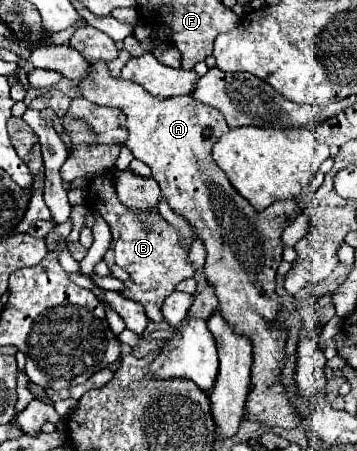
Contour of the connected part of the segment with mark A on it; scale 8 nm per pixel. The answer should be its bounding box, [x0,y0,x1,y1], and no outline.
[70,26,304,428]

